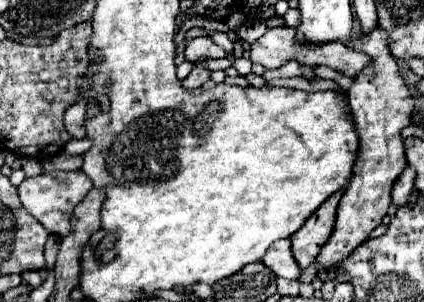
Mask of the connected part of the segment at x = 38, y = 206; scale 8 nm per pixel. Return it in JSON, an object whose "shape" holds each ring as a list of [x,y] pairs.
{"shape":[[[56,170],[56,172],[46,172],[46,174],[40,174],[40,176],[34,176],[34,178],[26,178],[18,186],[18,194],[20,194],[20,200],[22,200],[24,208],[50,234],[56,234],[56,236],[64,238],[70,232],[70,216],[72,216],[72,210],[76,208],[78,202],[84,200],[84,196],[88,194],[90,188],[92,188],[92,180],[82,170],[76,170],[76,172]]]}

